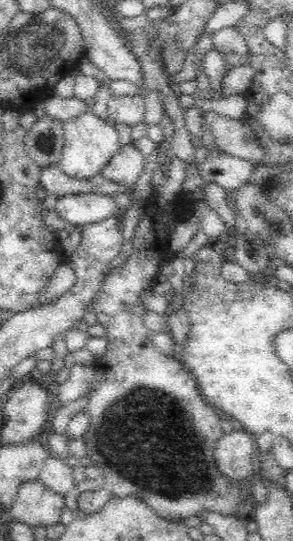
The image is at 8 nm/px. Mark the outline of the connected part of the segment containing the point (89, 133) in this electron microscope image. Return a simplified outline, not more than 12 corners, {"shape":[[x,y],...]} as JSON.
{"shape":[[93,111],[65,121],[59,168],[93,180],[121,148]]}

